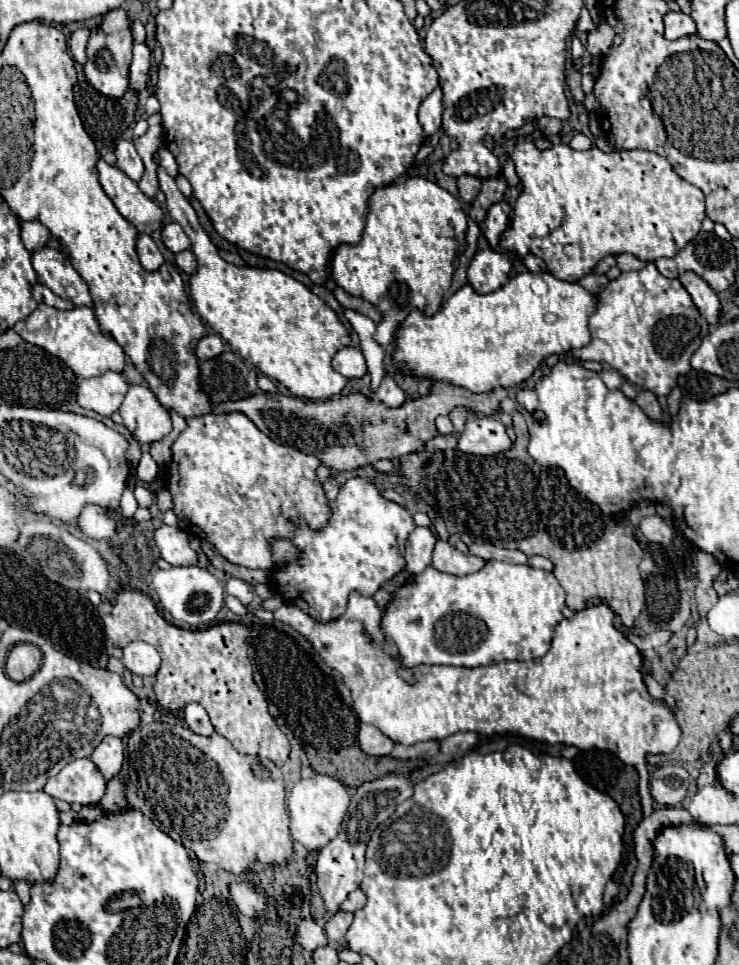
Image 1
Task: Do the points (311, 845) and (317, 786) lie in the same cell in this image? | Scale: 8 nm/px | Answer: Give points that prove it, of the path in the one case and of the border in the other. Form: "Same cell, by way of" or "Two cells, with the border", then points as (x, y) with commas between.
Same cell, by way of (308, 816)

